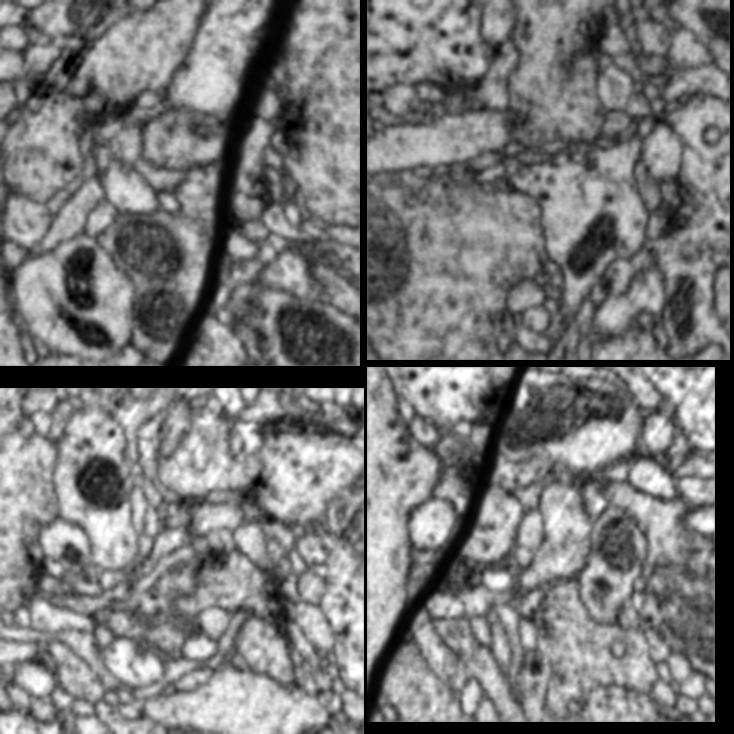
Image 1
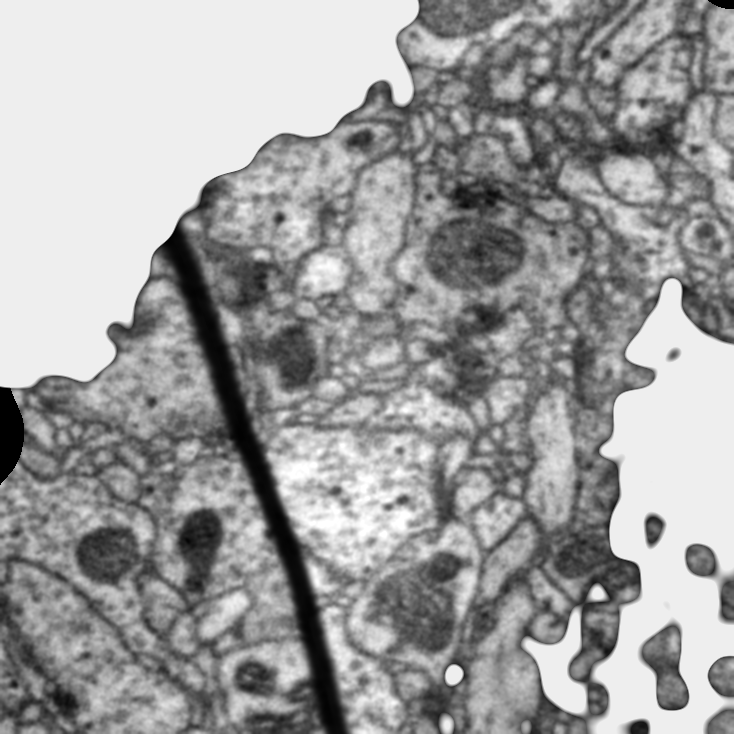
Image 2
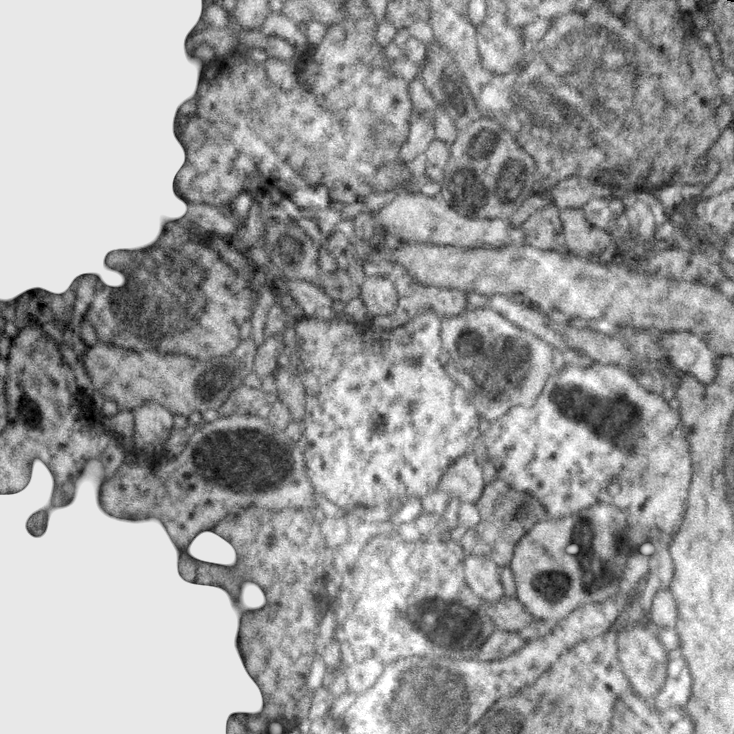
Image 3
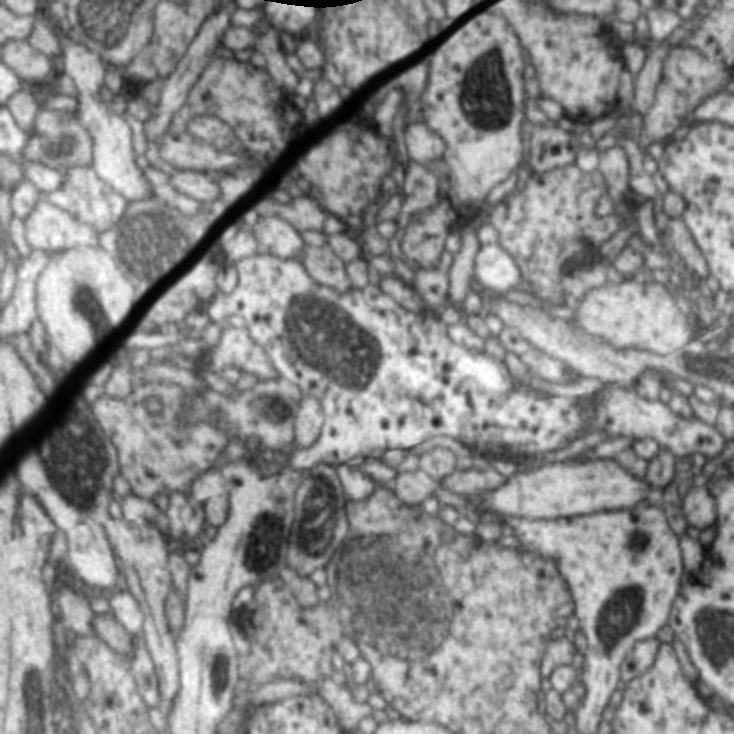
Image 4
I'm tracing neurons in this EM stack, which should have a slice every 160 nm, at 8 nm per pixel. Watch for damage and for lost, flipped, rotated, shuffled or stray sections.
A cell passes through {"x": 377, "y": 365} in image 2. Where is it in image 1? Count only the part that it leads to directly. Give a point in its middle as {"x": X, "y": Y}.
{"x": 93, "y": 733}

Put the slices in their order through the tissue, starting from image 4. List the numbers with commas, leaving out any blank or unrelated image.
4, 1, 2, 3

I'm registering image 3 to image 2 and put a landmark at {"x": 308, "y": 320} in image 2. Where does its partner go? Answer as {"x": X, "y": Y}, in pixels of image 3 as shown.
{"x": 205, "y": 444}

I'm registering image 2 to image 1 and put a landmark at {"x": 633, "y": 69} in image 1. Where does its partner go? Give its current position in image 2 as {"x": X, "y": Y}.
{"x": 514, "y": 184}

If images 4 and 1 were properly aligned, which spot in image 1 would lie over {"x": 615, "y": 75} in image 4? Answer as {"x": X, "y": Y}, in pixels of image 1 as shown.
{"x": 233, "y": 460}

